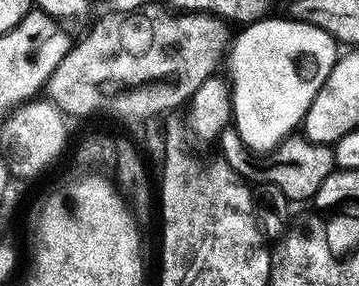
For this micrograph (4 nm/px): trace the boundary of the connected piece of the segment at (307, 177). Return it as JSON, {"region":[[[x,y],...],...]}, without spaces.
{"region":[[[228,125],[218,135],[217,145],[223,150],[220,151],[222,158],[228,161],[243,159],[243,164],[238,164],[237,170],[244,180],[252,184],[272,183],[277,185],[277,189],[281,189],[281,193],[285,193],[289,201],[314,200],[317,189],[321,189],[321,181],[325,181],[325,177],[329,177],[329,173],[336,170],[334,150],[326,143],[314,143],[299,133],[288,135],[273,150],[256,157],[243,144],[237,129],[233,125]]]}

